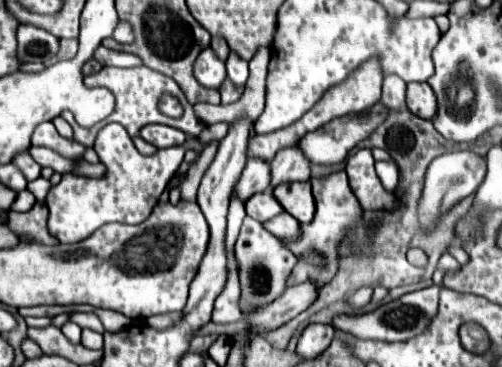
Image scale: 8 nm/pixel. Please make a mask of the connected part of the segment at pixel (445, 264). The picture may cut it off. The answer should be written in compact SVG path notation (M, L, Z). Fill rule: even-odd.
M442 254L442 258L440 258L440 262L438 262L438 268L436 268L436 272L433 275L434 284L442 284L442 278L446 276L446 272L458 272L460 270L460 264L458 264L458 260L454 258L454 256L450 256L450 254Z

